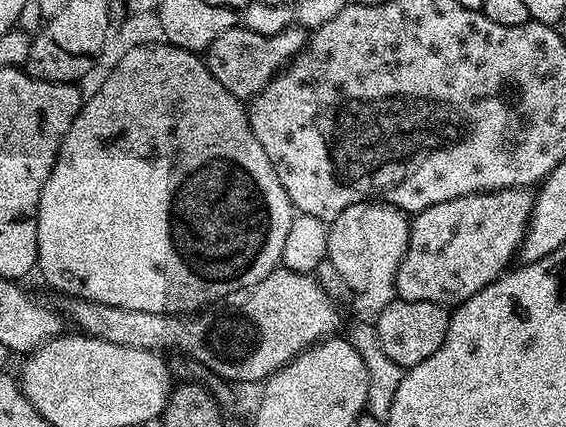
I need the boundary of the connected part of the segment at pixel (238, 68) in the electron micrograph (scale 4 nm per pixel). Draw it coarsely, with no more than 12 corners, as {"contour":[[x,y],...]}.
{"contour":[[295,24],[264,36],[244,25],[204,52],[208,72],[254,98],[306,47]]}

